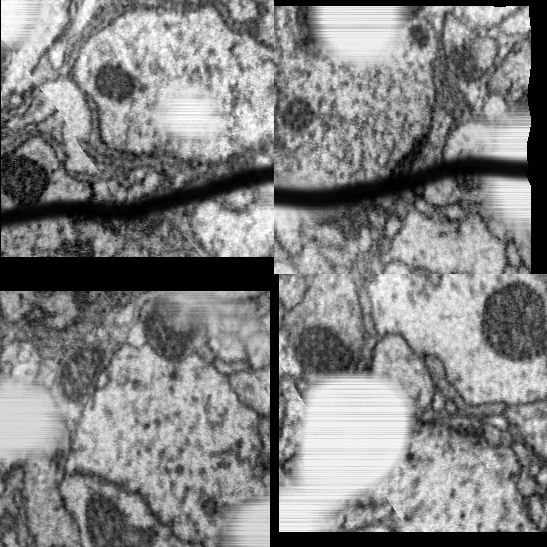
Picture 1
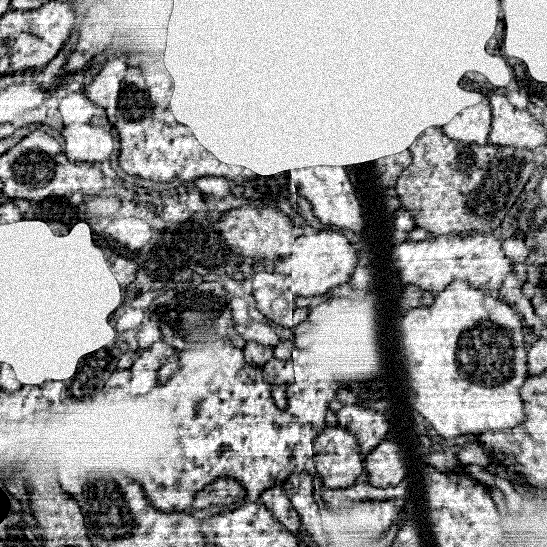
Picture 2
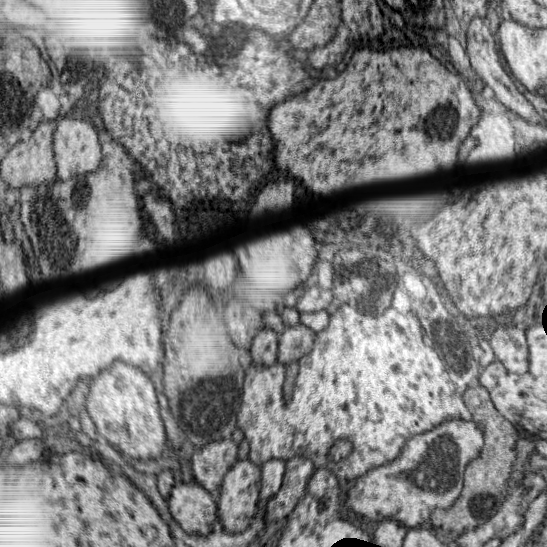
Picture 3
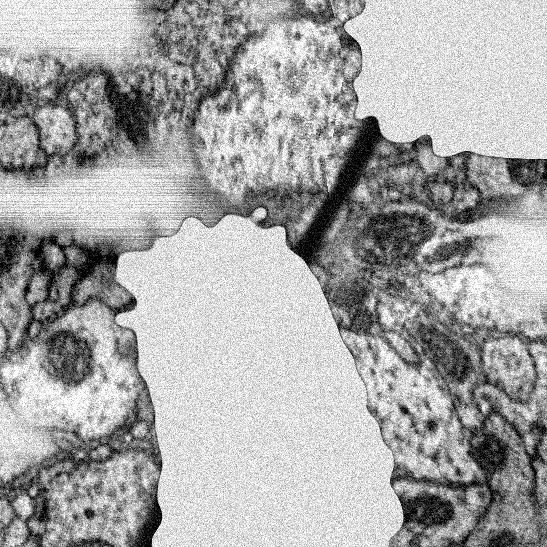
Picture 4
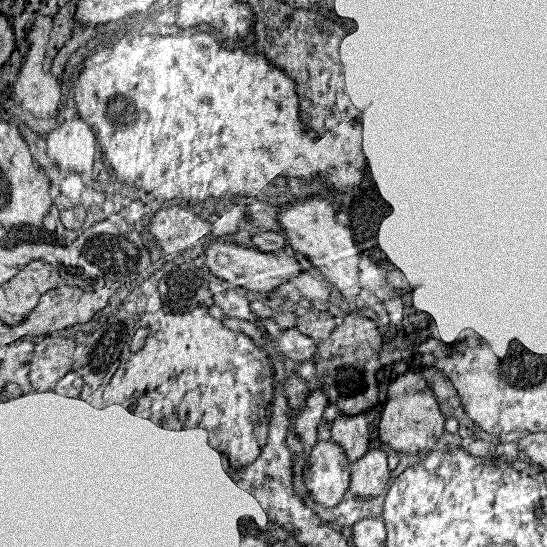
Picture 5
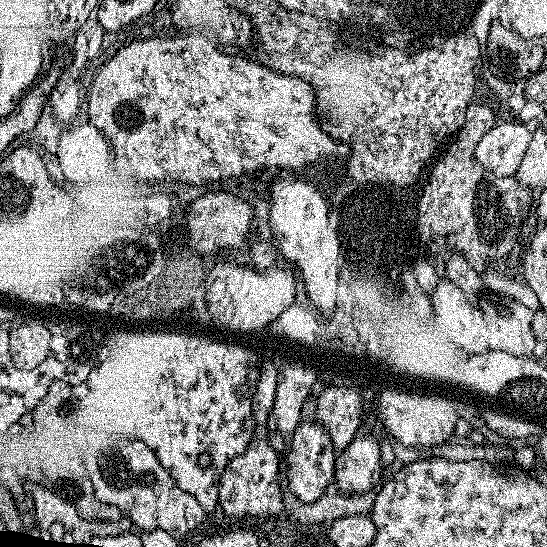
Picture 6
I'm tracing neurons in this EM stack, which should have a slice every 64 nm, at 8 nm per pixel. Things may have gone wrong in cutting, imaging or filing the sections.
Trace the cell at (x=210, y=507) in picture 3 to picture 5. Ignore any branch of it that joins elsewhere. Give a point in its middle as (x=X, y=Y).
(x=370, y=476)

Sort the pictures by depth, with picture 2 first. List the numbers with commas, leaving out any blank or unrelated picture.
2, 3, 1, 6, 5, 4

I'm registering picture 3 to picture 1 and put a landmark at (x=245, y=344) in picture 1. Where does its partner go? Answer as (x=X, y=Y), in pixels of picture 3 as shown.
(x=278, y=340)

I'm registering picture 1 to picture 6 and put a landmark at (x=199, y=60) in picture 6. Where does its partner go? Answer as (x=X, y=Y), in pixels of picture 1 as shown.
(x=210, y=36)

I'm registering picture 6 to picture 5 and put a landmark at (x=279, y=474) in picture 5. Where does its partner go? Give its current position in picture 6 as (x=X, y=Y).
(x=262, y=468)

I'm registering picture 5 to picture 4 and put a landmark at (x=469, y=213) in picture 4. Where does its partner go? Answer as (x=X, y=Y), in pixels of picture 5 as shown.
(x=53, y=239)

